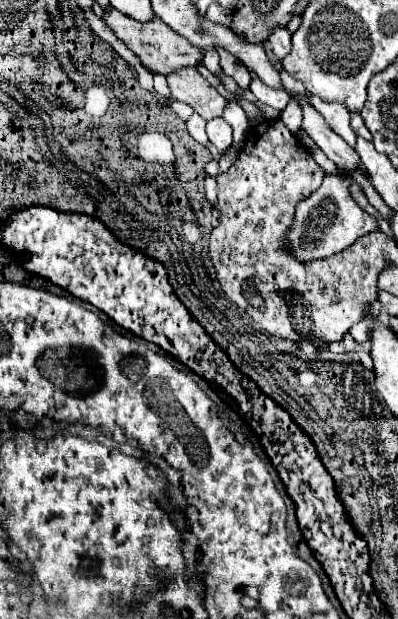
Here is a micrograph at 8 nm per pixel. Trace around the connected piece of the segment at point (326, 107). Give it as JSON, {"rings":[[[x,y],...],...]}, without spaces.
{"rings":[[[309,96],[309,102],[317,108],[317,112],[327,120],[329,128],[337,132],[349,146],[355,146],[355,132],[349,126],[349,110],[343,104],[335,102],[323,102],[317,96]]]}

